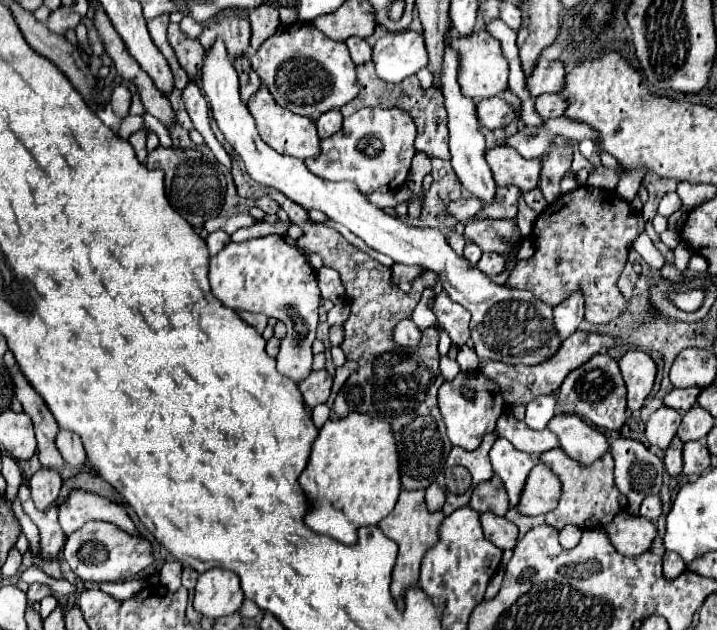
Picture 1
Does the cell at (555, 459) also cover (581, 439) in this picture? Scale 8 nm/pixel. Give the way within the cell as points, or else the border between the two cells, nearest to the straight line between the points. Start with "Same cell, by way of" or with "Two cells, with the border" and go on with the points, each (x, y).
Two cells, with the border (558, 447), (561, 447), (569, 458), (582, 464), (584, 467), (591, 466), (591, 464), (594, 464), (599, 458), (602, 458), (609, 452)

